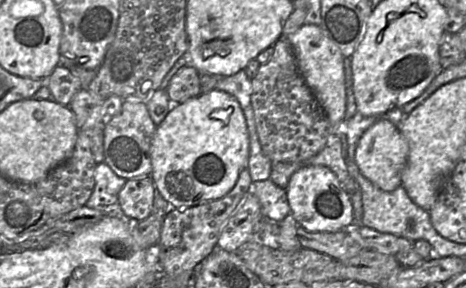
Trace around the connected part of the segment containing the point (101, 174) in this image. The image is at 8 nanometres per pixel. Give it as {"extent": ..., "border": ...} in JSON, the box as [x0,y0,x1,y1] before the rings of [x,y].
{"extent":[85,162,126,208],"border":[[[105,162],[97,163],[94,189],[85,206],[94,208],[118,203],[118,194],[126,180],[115,174]]]}

